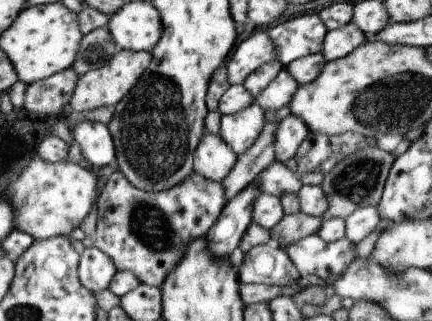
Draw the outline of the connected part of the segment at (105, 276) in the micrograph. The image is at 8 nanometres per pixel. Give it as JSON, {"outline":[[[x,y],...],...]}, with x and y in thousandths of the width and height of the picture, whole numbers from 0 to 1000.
{"outline":[[[213,766],[185,791],[178,826],[178,866],[185,891],[208,913],[250,900],[259,860],[271,847],[259,810]]]}

